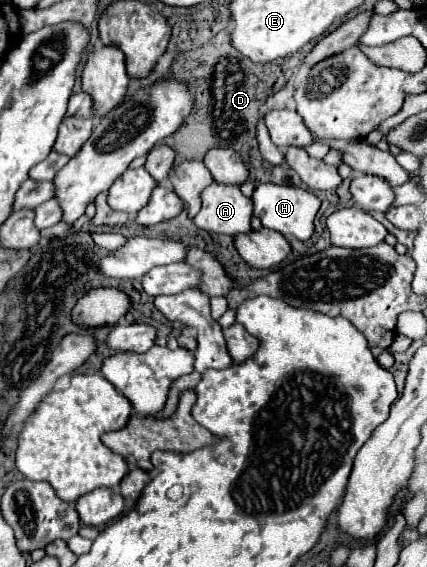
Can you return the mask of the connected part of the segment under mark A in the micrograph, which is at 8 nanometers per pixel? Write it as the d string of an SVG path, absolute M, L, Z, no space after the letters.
M213 182L201 194L203 206L193 218L195 226L213 234L247 234L251 232L253 200L243 196L237 186Z

